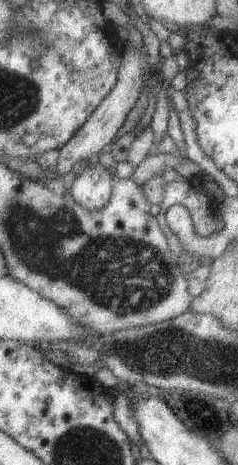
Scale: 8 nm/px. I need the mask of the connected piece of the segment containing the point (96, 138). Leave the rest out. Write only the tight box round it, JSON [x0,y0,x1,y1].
[55,44,151,178]

